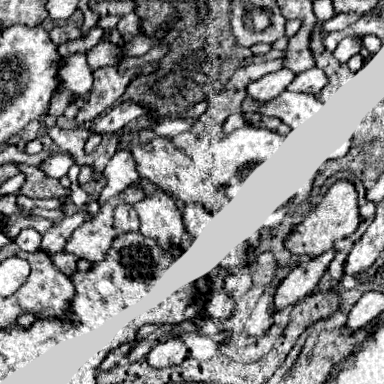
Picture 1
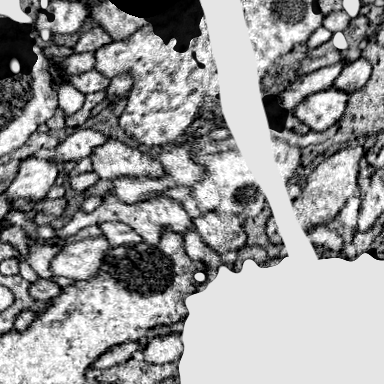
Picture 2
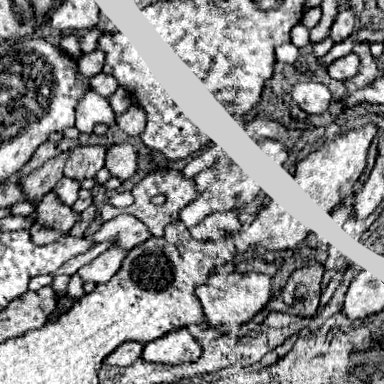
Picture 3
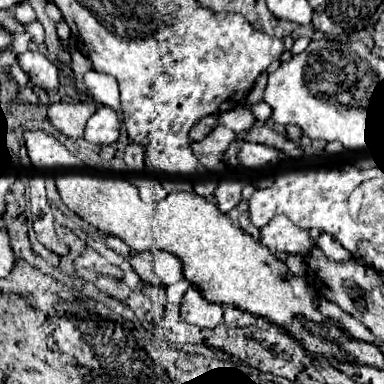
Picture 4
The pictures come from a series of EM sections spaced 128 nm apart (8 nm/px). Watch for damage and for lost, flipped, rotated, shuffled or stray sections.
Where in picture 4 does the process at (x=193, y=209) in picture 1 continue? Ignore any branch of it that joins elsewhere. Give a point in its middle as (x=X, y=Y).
(x=149, y=189)

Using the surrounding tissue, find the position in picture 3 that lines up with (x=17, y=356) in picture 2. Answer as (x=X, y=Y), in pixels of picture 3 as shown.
(x=37, y=360)

